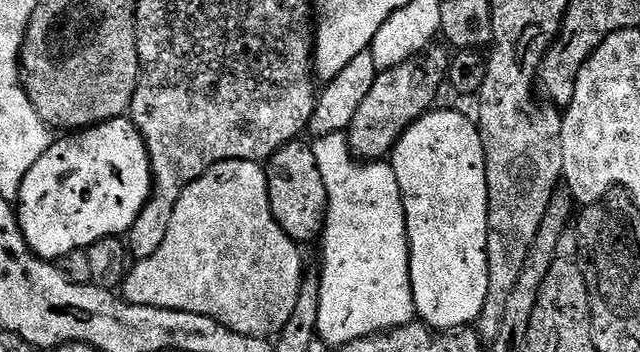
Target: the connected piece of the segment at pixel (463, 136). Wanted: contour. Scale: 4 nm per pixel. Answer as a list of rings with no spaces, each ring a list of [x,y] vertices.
[[[433,108],[417,119],[398,139],[398,143],[390,154],[390,164],[398,179],[400,195],[404,198],[404,214],[408,228],[408,266],[410,267],[410,283],[414,291],[414,307],[416,316],[433,331],[451,331],[471,326],[480,317],[482,303],[486,303],[486,286],[490,279],[488,260],[486,259],[486,239],[488,238],[488,184],[486,183],[486,155],[482,147],[480,130],[477,122],[472,121],[464,113],[455,113],[452,109]]]

